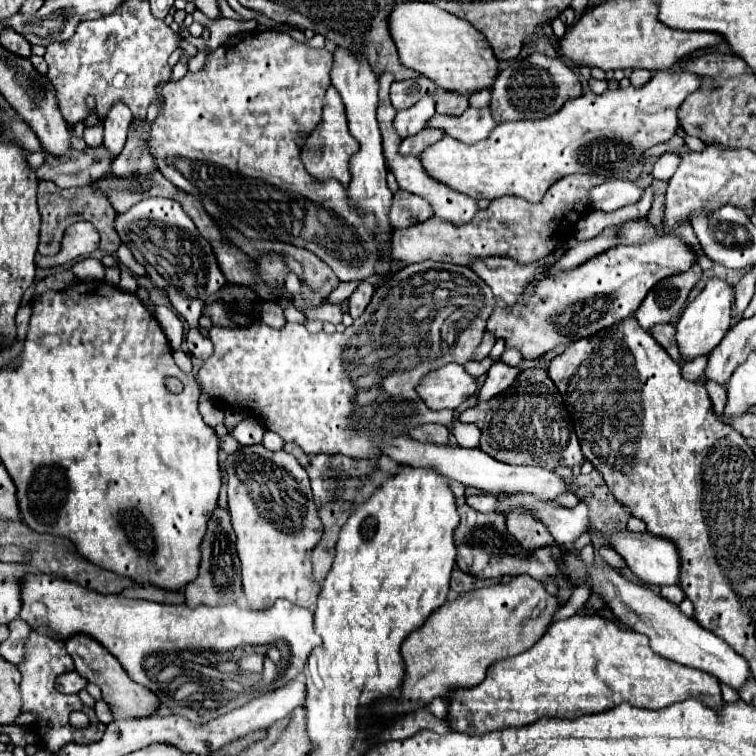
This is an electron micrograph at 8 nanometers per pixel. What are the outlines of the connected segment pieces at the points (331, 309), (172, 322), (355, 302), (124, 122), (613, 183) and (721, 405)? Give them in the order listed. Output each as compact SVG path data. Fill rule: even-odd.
M321 305L321 307L306 308L304 313L309 320L329 321L329 323L339 323L341 321L341 307L339 305Z
M155 305L155 319L159 321L161 329L165 331L171 347L173 349L179 349L181 347L181 341L183 341L183 325L181 325L177 313L171 311L169 307Z
M367 281L359 283L359 287L357 287L357 289L351 293L351 297L347 299L349 315L351 315L353 319L355 319L355 317L359 317L359 315L365 311L365 307L369 305L371 297L373 297L373 285L371 285L371 283L367 283Z
M115 103L109 111L109 115L105 117L105 121L103 121L103 129L105 129L103 145L113 157L117 157L123 151L123 145L127 139L127 129L129 129L131 121L133 121L133 115L131 115L129 107L123 103Z
M607 179L605 183L589 189L589 205L593 211L617 211L619 207L637 203L641 199L643 189L639 189L633 181L623 179Z
M709 381L705 383L707 391L709 391L709 399L713 403L713 409L717 415L723 415L723 409L725 409L725 401L727 401L727 389L725 385L715 385L715 381Z

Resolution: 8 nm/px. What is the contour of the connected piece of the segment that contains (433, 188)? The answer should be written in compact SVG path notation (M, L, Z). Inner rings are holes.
M385 73L385 75L379 77L379 109L377 109L377 121L379 121L379 129L381 129L381 135L383 135L383 155L387 159L389 169L395 173L399 187L403 191L409 191L409 193L415 193L415 195L423 197L433 207L433 213L437 217L441 217L441 219L445 219L445 221L449 221L453 225L465 225L467 221L473 221L475 213L479 211L479 205L477 205L475 199L471 199L471 197L467 197L467 195L463 195L463 193L459 193L459 191L455 191L455 189L451 189L451 187L435 181L433 177L429 177L427 171L423 169L419 157L415 157L415 155L401 155L399 153L401 137L397 135L397 131L393 127L393 119L395 119L395 113L397 111L395 111L395 107L389 101L389 87L391 87L391 83L393 83L391 73Z

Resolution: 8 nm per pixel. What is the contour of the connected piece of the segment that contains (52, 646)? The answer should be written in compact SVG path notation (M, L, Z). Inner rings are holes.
M31 631L29 639L25 643L25 655L23 661L19 663L19 673L21 673L21 683L19 683L19 691L21 691L21 711L23 713L33 713L37 719L33 723L33 731L37 735L37 741L43 749L55 753L59 751L63 745L67 743L93 743L99 741L103 737L105 725L97 719L95 711L85 707L81 703L81 699L77 695L65 695L59 693L55 689L55 679L67 671L65 663L73 663L71 655L65 649L65 643L61 639L55 639L51 635L45 633L37 633ZM71 711L83 711L89 715L91 725L87 729L73 729L69 725L69 713Z

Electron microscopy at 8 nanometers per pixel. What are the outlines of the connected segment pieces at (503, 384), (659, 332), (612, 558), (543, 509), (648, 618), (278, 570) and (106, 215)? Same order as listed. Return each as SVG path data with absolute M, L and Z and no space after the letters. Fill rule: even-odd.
M497 361L487 373L487 379L479 391L479 399L485 401L485 399L491 399L491 397L503 393L515 381L515 377L519 377L519 373L521 373L521 369L503 365L503 361Z
M655 325L649 329L649 333L659 341L659 345L673 357L673 361L683 363L683 357L679 353L679 347L675 343L675 327L673 325Z
M602 546L599 553L604 561L613 568L620 569L627 566L622 557L610 547Z
M503 495L499 497L499 505L499 513L503 515L507 515L507 507L533 507L537 517L549 527L555 543L565 547L573 547L573 543L591 527L591 515L585 503L565 509L555 501L539 501L533 495Z
M573 551L571 557L569 555L563 557L563 561L559 561L559 567L563 569L563 573L567 573L567 577L571 579L573 585L581 585L585 581L585 575L591 575L591 589L601 593L601 597L605 599L605 605L615 613L615 617L621 621L621 625L625 629L647 635L651 641L651 649L655 653L659 653L675 663L711 673L721 683L731 685L735 691L739 691L747 683L747 679L751 675L747 659L743 655L735 653L723 639L719 639L711 631L697 625L695 619L685 617L677 605L671 605L659 593L651 591L645 585L637 585L637 583L623 579L615 569L605 569L595 563L591 567L585 567L577 551Z
M263 445L239 447L225 459L227 473L227 497L233 531L237 535L237 555L241 561L243 591L251 609L267 609L277 599L287 599L301 607L311 607L321 585L311 577L311 549L323 535L323 525L317 517L309 477L301 469L299 461L285 451L269 451Z
M39 181L39 191L37 191L37 203L41 211L41 241L39 241L39 253L41 255L55 255L61 245L61 237L69 223L77 221L89 221L95 225L95 229L101 235L101 249L105 253L115 253L121 245L119 235L113 229L115 221L115 209L111 209L111 203L107 201L107 195L103 195L101 189L85 185L77 189L61 189L51 181Z

